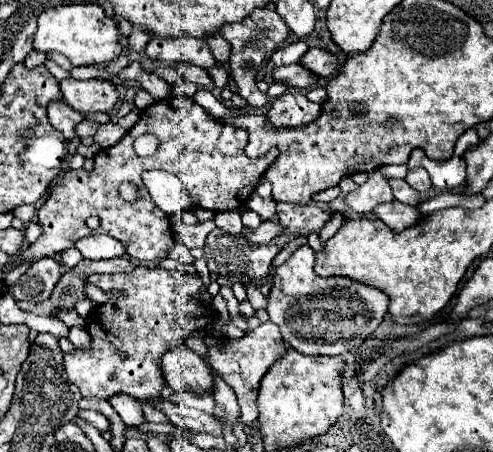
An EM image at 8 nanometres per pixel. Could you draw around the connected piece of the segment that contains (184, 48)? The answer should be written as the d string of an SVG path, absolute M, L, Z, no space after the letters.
M151 38L145 54L151 60L165 60L165 62L189 62L189 64L197 64L199 68L215 68L221 66L213 54L211 48L207 46L205 40L197 40L197 38Z

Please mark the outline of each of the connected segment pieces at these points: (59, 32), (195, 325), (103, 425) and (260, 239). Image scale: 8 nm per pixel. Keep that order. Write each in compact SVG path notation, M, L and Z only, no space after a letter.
M65 4L41 12L37 18L33 48L39 52L59 52L67 56L73 66L107 64L119 58L119 54L123 52L115 20L109 18L99 4Z
M135 268L131 274L113 274L113 276L111 276L111 274L91 274L87 280L89 280L91 284L99 286L99 288L105 290L105 292L117 290L119 296L111 296L109 302L95 306L95 308L91 310L93 314L89 314L89 316L85 318L85 326L89 326L87 332L89 332L89 338L91 338L91 348L89 348L89 350L75 348L73 352L63 352L63 368L65 368L65 372L67 372L67 380L73 382L73 384L77 384L77 386L79 386L79 392L81 392L81 378L85 376L85 388L87 388L87 392L81 392L83 396L111 398L113 394L129 394L129 396L133 396L133 398L159 398L161 392L163 392L163 388L167 388L167 382L163 380L163 372L161 372L161 364L159 364L159 362L161 362L161 356L163 356L169 348L185 346L185 344L187 344L187 336L191 336L193 332L201 332L201 330L203 330L203 332L211 331L217 319L211 306L205 306L205 304L197 302L195 296L193 296L193 294L197 294L197 292L201 290L201 286L203 286L199 274L189 274L189 272L185 272L185 270L163 270L163 268L153 268L153 270L149 270L149 268Z
M81 410L79 412L79 416L81 418L85 418L87 422L91 422L97 430L101 430L101 432L107 432L109 430L109 420L103 416L103 414L99 414L99 412L91 412L91 410Z
M261 222L261 226L257 230L249 230L249 228L243 228L243 236L247 236L247 240L255 242L255 244L269 244L275 236L279 236L283 232L281 224L277 222Z

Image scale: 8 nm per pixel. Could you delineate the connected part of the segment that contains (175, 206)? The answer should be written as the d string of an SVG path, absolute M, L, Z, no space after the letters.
M147 170L143 172L143 184L149 190L153 202L165 214L183 212L193 206L191 196L187 194L181 180L165 170Z

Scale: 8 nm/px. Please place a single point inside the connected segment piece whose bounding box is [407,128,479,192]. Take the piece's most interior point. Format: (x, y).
(448, 175)

